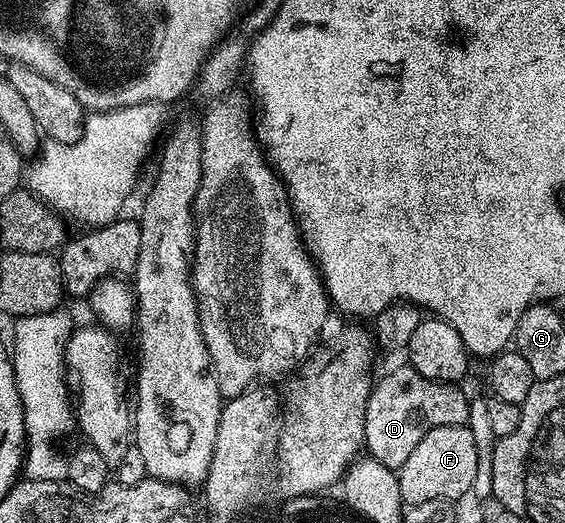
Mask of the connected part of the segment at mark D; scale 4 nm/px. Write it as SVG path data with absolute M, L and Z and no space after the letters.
M410 364L402 365L372 385L363 429L366 453L394 472L405 464L405 460L409 460L409 452L413 452L413 448L417 448L417 444L433 428L466 426L472 421L471 406L458 385L434 382L421 376Z

